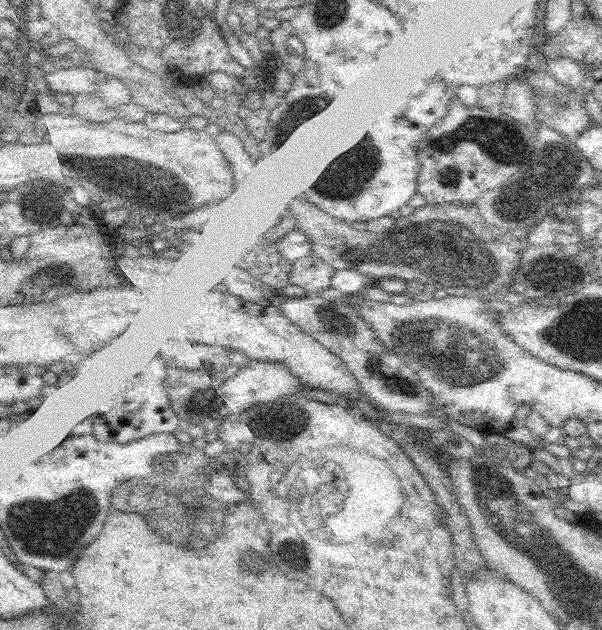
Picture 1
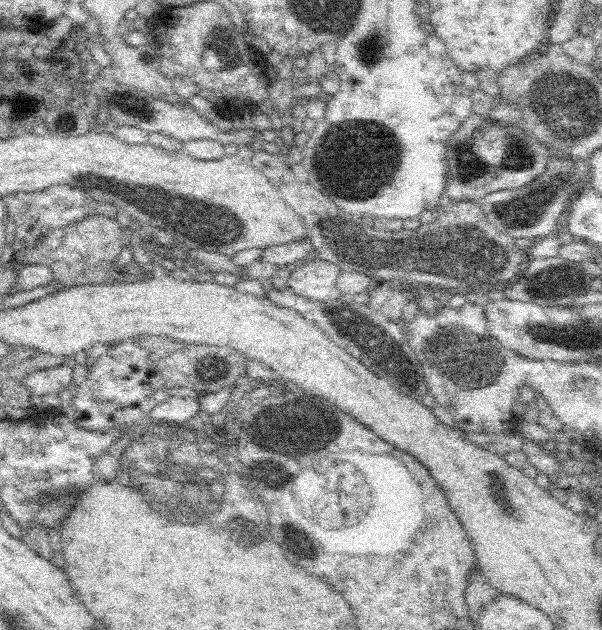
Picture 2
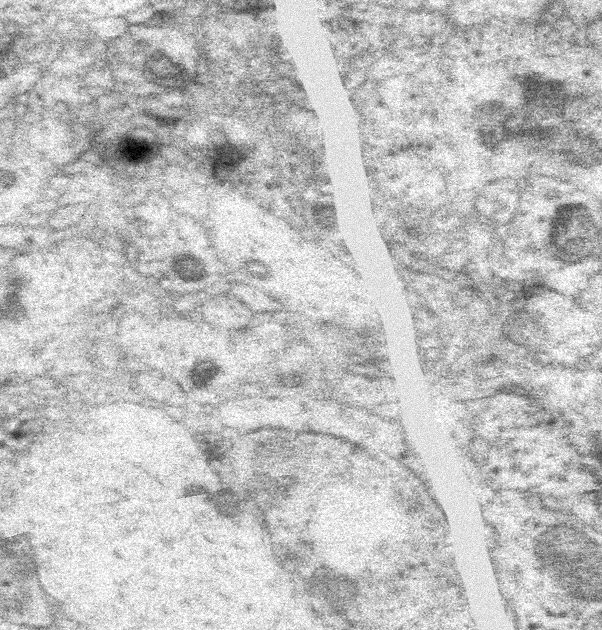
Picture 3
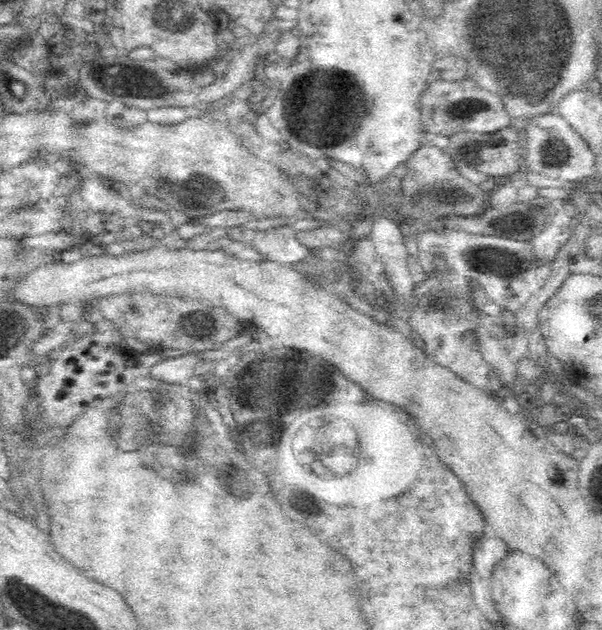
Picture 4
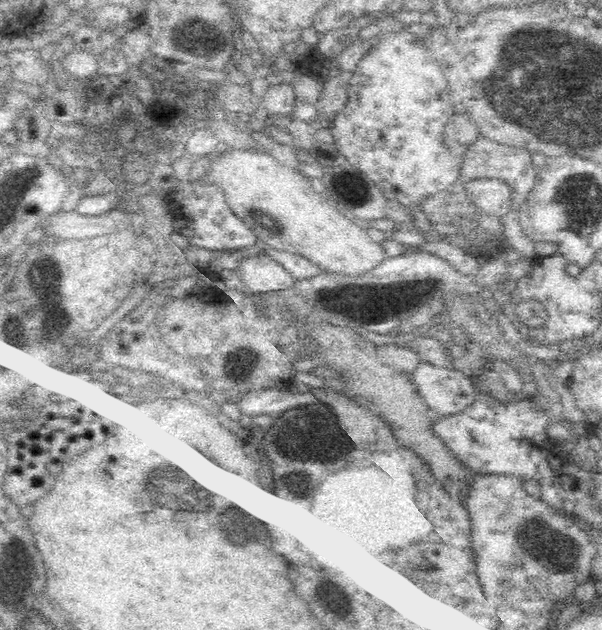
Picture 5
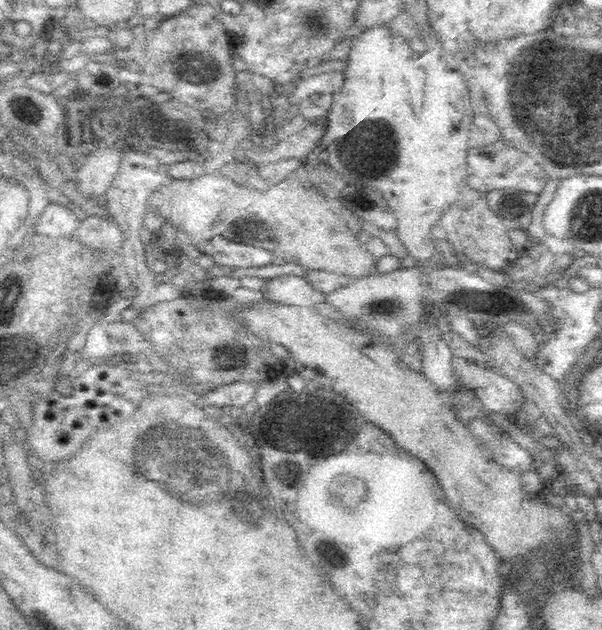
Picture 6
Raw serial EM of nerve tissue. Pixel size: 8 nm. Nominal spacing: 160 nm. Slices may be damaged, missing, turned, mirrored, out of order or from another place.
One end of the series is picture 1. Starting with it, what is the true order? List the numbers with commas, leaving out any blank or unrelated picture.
1, 2, 4, 6, 5, 3

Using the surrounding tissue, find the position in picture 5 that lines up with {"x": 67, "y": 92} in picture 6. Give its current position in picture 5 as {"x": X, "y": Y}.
{"x": 76, "y": 59}

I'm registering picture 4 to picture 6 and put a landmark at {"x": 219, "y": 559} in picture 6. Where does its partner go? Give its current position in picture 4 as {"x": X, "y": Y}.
{"x": 207, "y": 527}

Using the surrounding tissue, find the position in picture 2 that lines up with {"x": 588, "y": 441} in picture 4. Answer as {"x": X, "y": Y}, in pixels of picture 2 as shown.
{"x": 596, "y": 511}

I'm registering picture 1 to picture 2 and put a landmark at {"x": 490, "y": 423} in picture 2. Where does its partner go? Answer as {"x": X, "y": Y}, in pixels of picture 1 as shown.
{"x": 482, "y": 423}

